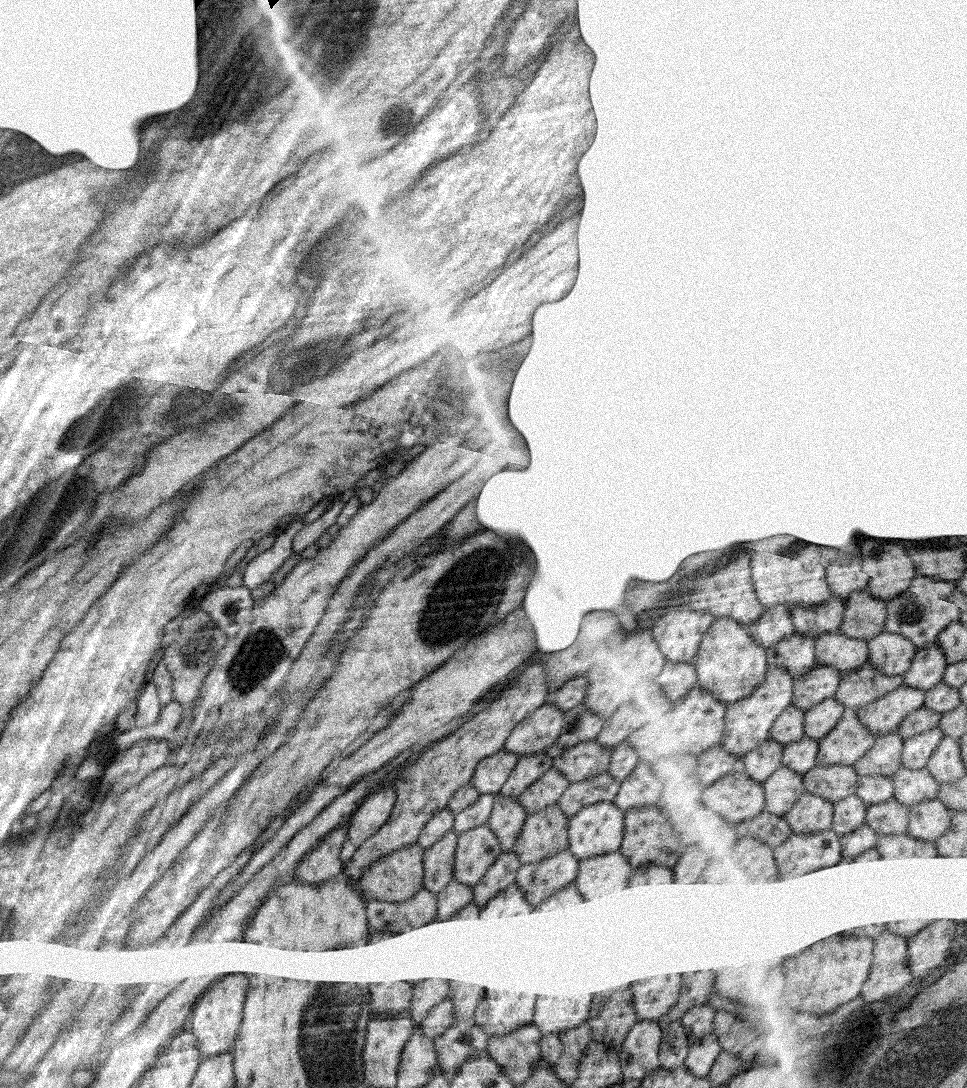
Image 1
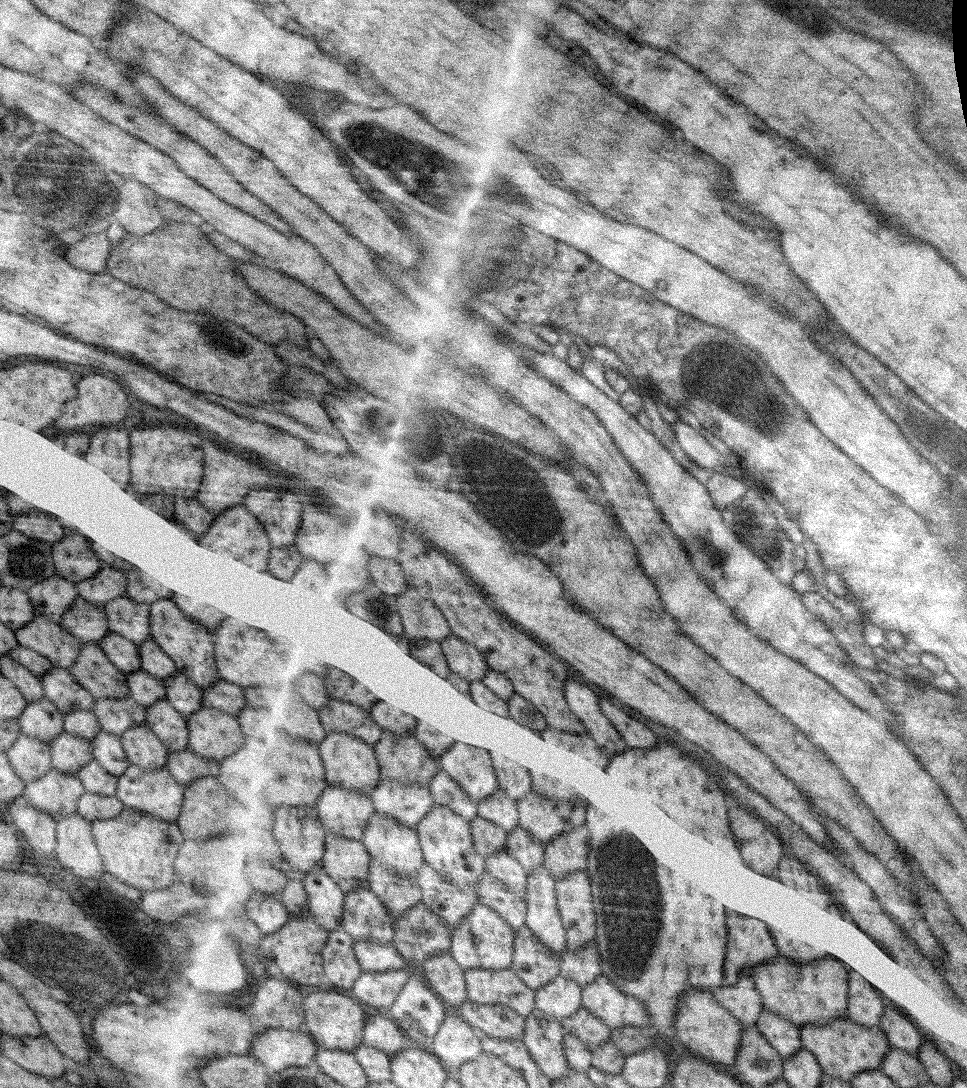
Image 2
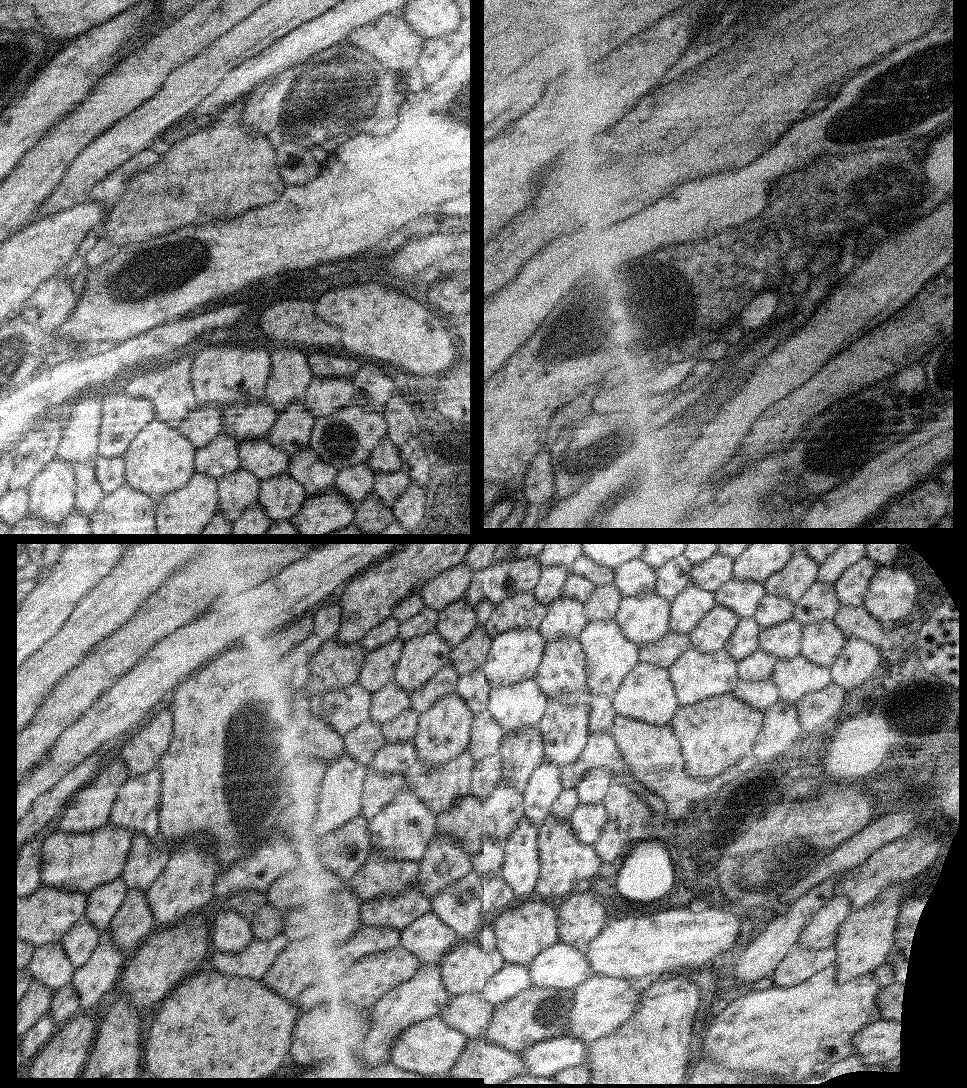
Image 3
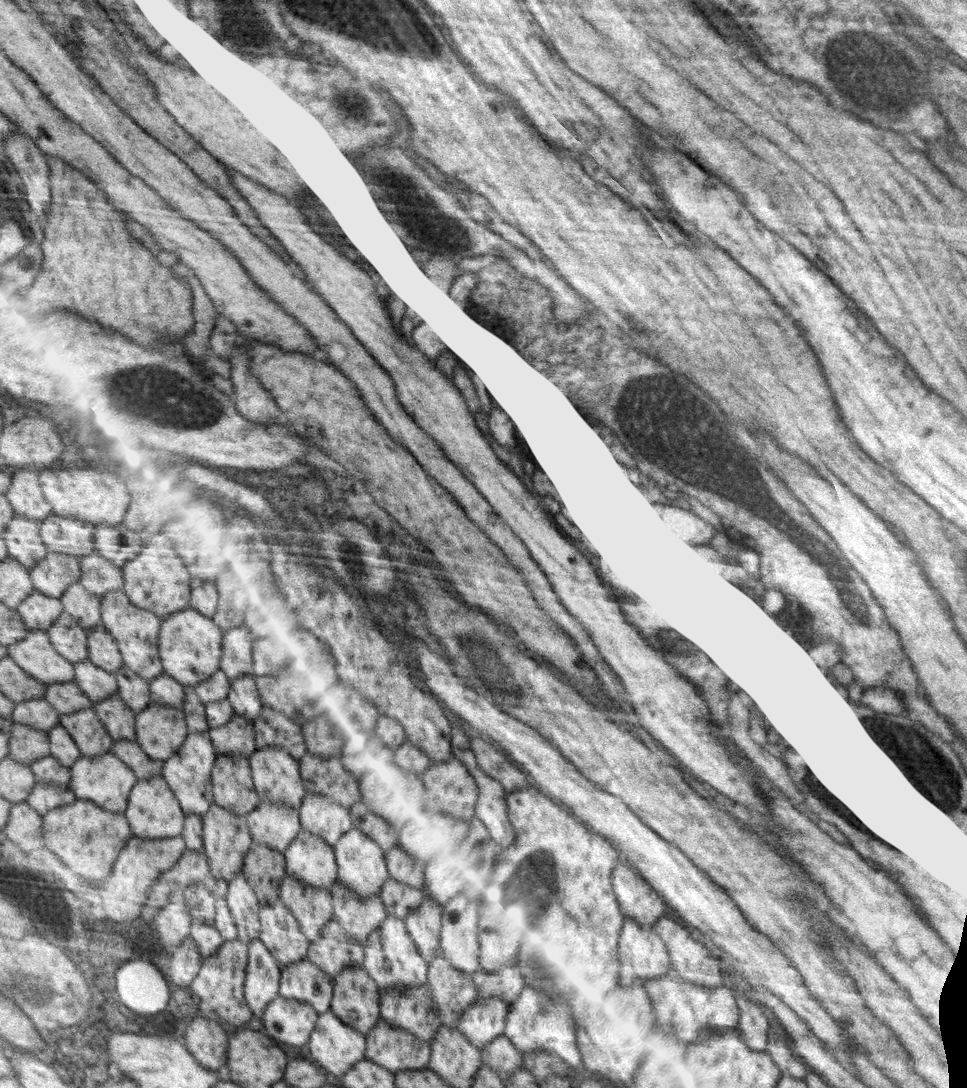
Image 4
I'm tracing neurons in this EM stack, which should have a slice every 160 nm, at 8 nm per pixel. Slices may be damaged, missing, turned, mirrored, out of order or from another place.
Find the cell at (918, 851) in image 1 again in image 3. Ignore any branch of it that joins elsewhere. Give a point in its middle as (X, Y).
(791, 678)

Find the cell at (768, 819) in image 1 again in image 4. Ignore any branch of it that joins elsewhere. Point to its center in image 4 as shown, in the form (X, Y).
(131, 752)

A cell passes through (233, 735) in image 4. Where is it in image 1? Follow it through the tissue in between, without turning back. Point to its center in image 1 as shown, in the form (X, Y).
(638, 790)

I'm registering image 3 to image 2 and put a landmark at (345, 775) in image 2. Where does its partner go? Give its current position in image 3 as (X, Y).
(516, 687)

